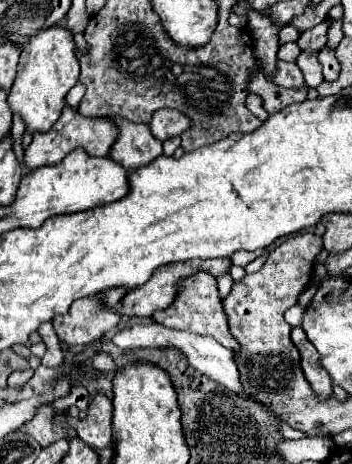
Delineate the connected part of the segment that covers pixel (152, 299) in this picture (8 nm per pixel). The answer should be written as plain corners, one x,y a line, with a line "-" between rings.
197,259
197,261
185,261
185,265
169,265
169,269
157,269
157,273
153,273
153,277
147,283
125,293
117,313
127,317
151,317
155,311
165,309
173,303
173,297
177,293
177,283
181,279
191,277
193,273
205,269
211,275
219,277
221,273
231,269
231,261
209,259
205,263

